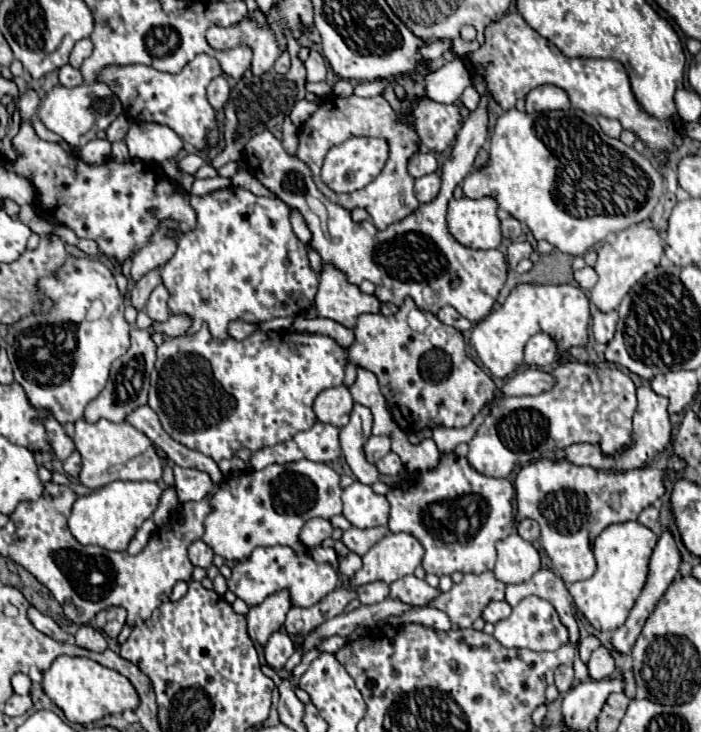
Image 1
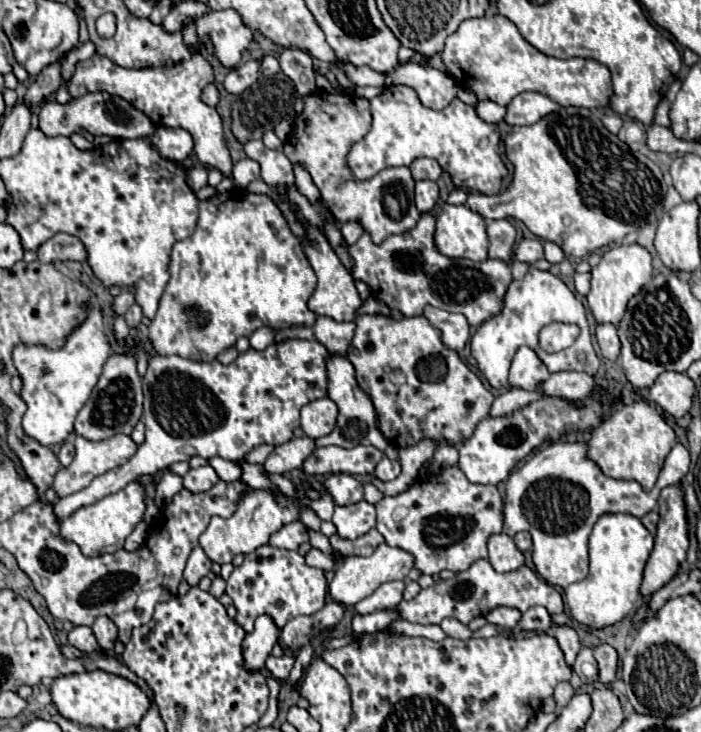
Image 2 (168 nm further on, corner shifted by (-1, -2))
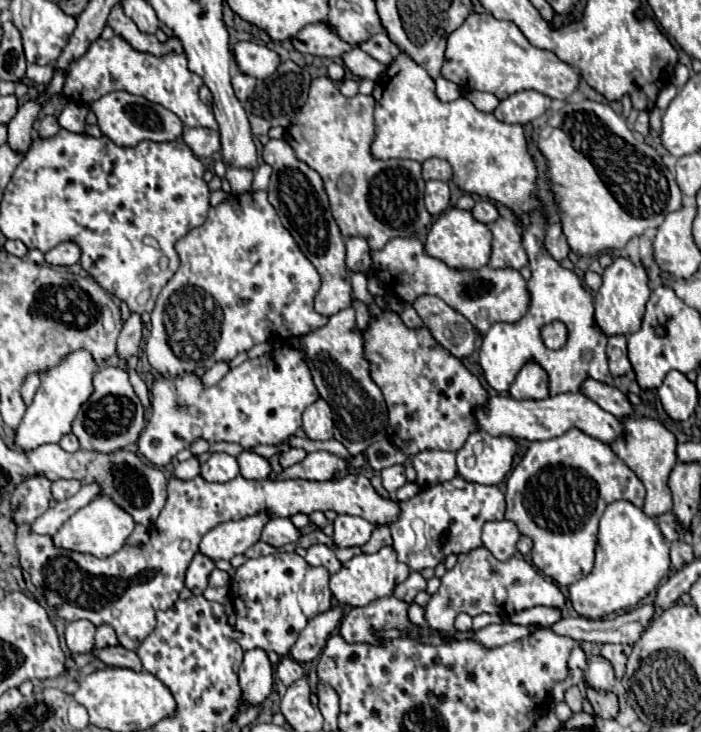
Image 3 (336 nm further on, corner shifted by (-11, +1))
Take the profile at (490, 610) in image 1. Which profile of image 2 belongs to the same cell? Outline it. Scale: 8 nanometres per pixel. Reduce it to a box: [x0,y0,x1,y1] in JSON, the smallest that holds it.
[486,607,522,629]

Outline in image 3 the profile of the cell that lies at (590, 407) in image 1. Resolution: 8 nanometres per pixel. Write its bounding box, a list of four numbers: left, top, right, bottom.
[456,430,518,484]

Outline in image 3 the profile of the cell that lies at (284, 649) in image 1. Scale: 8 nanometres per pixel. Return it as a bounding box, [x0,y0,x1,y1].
[276,656,304,686]

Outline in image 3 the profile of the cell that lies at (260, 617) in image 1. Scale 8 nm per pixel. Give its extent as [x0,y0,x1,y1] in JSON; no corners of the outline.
[240,650,272,704]

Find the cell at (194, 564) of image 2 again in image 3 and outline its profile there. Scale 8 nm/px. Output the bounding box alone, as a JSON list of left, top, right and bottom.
[186,552,216,594]

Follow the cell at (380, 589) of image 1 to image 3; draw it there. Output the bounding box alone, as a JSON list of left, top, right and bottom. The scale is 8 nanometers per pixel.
[394,572,426,604]

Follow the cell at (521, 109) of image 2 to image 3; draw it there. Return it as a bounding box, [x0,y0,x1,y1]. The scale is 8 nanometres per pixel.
[492,90,552,124]

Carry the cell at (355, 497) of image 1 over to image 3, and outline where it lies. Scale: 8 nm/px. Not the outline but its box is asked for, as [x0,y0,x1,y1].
[334,514,376,546]

